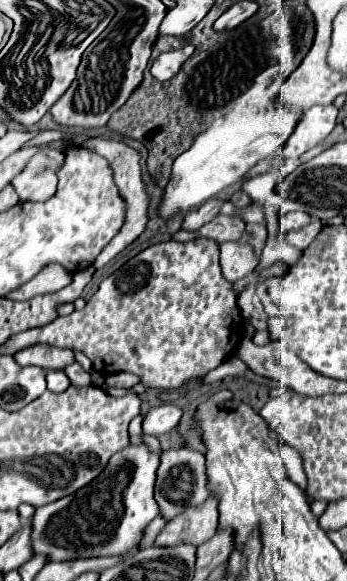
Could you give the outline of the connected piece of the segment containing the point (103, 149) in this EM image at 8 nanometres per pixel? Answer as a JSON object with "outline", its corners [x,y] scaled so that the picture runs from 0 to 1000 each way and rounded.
{"outline":[[[262,238],[239,248],[256,262],[274,262],[285,269],[297,269],[303,275],[314,275],[314,286],[326,293],[326,310],[343,324],[343,334],[354,337],[360,344],[360,386],[349,389],[349,396],[331,403],[331,410],[285,434],[285,441],[274,444],[268,458],[274,461],[297,461],[320,444],[331,444],[354,427],[366,427],[412,396],[418,396],[418,386],[424,386],[424,348],[429,348],[429,337],[412,324],[412,310],[406,299],[406,286],[401,286],[401,262],[349,248],[349,244],[331,244],[331,241],[291,241],[291,238]]]}

